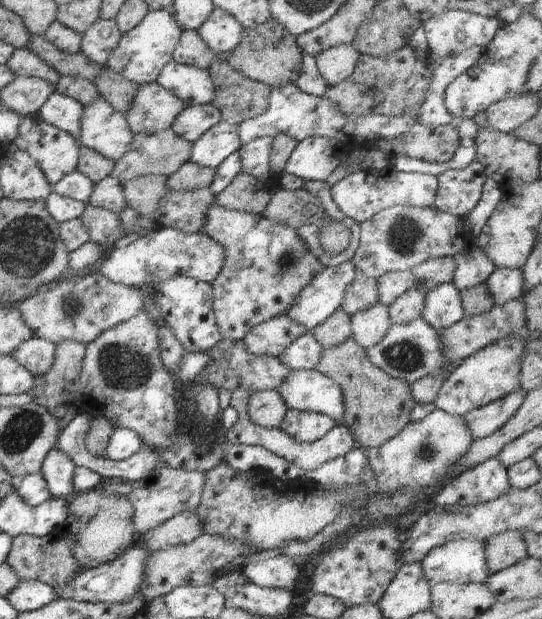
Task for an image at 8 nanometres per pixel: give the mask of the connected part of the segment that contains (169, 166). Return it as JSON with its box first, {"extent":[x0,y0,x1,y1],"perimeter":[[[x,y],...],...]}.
{"extent":[111,127,193,183],"perimeter":[[[171,127],[152,135],[133,134],[130,151],[122,159],[114,162],[115,166],[111,176],[120,183],[146,174],[167,178],[169,175],[176,173],[184,163],[190,160],[192,146],[193,142],[176,135]]]}

